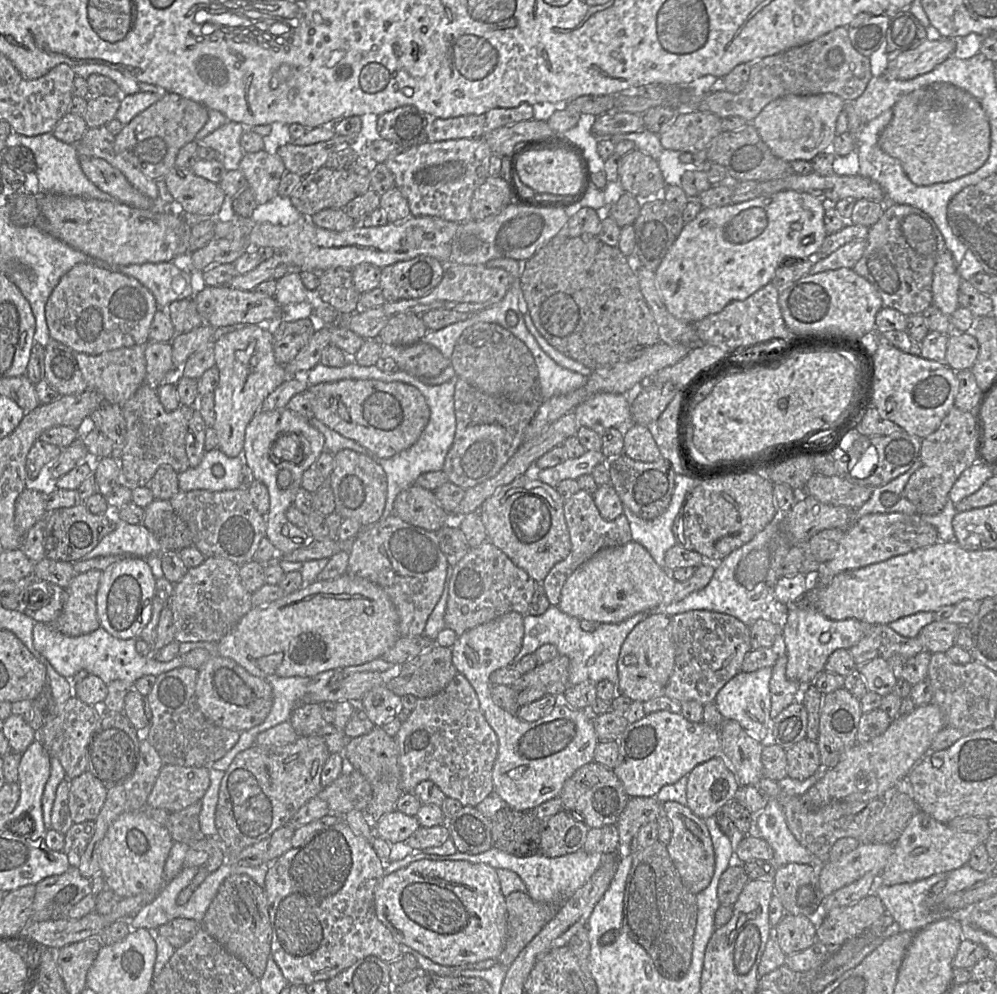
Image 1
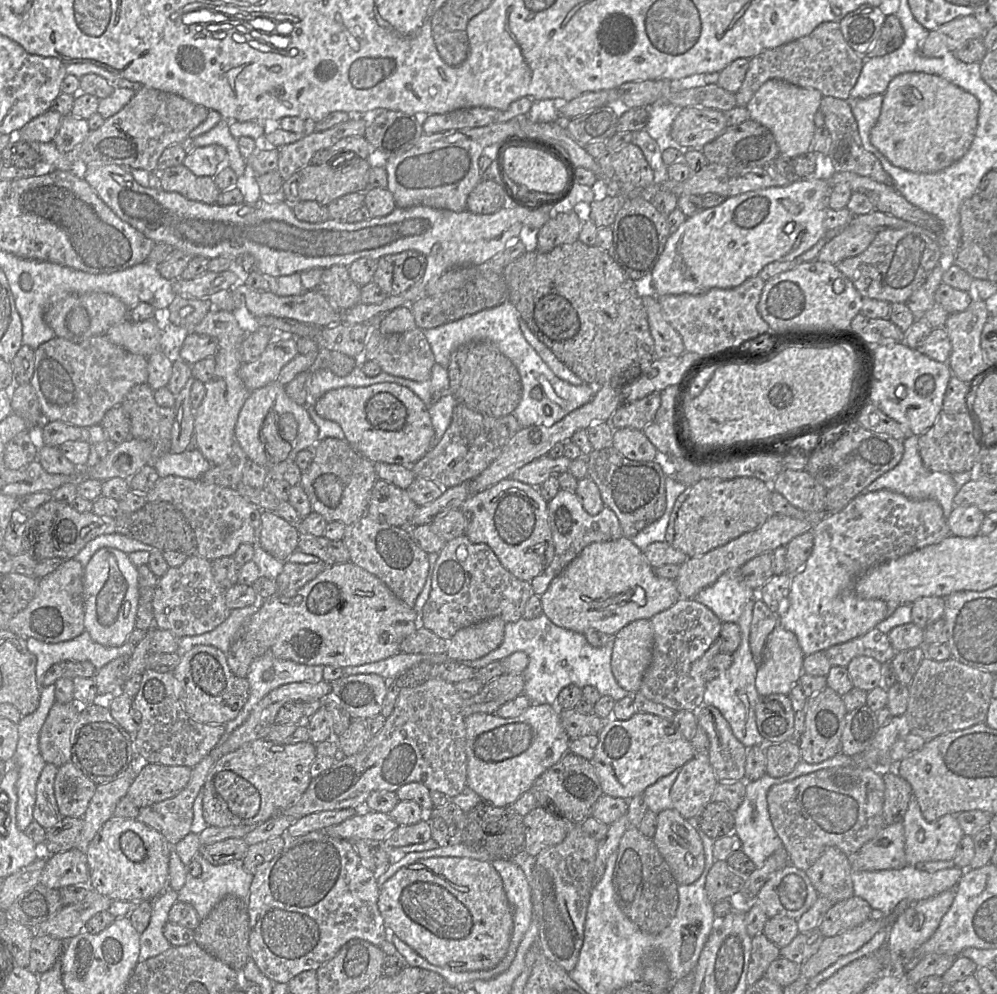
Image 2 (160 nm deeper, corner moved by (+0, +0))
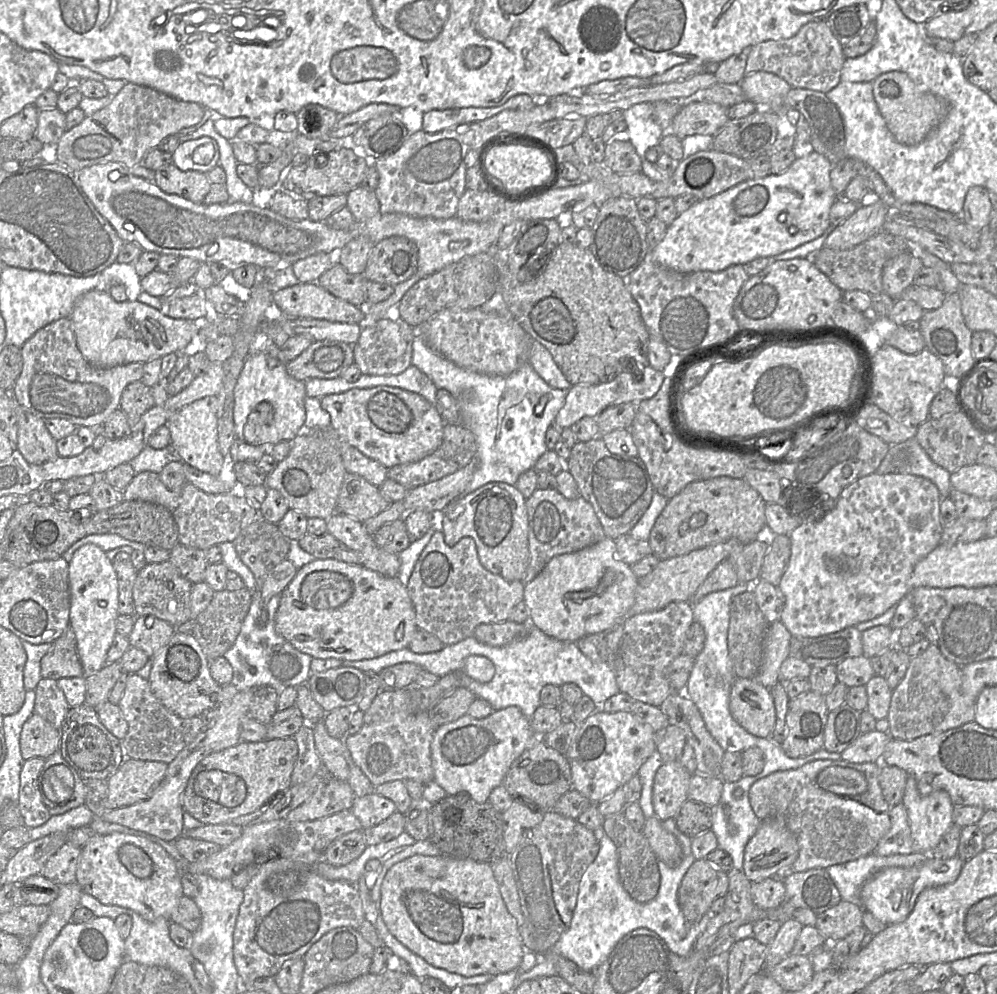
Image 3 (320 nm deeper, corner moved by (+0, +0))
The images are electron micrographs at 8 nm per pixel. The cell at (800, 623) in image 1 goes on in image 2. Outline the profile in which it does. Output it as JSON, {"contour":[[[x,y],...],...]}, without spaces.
{"contour":[[[880,490],[865,495],[857,495],[841,511],[828,515],[821,522],[813,526],[811,532],[814,537],[812,552],[805,565],[792,576],[790,591],[788,593],[786,602],[782,607],[782,612],[780,615],[778,615],[778,624],[780,624],[784,629],[791,631],[796,635],[799,646],[805,656],[812,653],[825,651],[831,646],[841,644],[864,635],[871,629],[875,628],[880,622],[888,618],[896,610],[898,606],[897,603],[886,602],[879,599],[864,599],[859,597],[855,592],[855,581],[859,576],[876,565],[885,563],[893,559],[897,559],[920,548],[936,544],[950,535],[947,519],[944,517],[942,508],[937,501],[930,499],[913,500],[905,497],[902,494],[898,494],[888,490]]]}

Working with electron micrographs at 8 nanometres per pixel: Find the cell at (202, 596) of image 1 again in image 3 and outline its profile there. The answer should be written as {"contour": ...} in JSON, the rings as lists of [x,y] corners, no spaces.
{"contour":[[[169,561],[146,564],[138,571],[133,586],[133,600],[136,616],[152,615],[164,620],[174,628],[191,619],[190,591],[192,584]]]}

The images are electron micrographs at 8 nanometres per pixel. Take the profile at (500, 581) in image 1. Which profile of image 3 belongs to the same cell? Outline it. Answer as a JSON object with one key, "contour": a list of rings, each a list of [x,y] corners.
{"contour":[[[439,529],[434,530],[406,585],[414,605],[417,628],[434,635],[445,646],[472,637],[474,629],[480,624],[507,621],[512,608],[524,599],[524,587],[521,580],[508,581],[485,569],[479,561],[476,543],[472,538],[463,537],[455,545],[449,546]]]}

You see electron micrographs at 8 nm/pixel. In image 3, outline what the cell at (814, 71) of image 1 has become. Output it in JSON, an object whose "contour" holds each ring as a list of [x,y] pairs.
{"contour":[[[811,21],[791,38],[767,40],[750,48],[744,76],[764,71],[773,73],[790,86],[827,93],[841,81],[846,57],[843,46],[833,35],[826,21]]]}

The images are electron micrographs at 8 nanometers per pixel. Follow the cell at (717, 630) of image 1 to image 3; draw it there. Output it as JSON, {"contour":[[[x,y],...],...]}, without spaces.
{"contour":[[[685,601],[673,602],[660,610],[626,618],[613,667],[620,691],[637,701],[657,707],[668,696],[677,693],[669,684],[667,668],[683,653],[688,631],[694,622],[693,605]]]}

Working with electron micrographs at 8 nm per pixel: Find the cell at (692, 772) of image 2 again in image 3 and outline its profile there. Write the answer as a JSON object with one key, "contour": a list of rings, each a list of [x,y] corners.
{"contour":[[[678,761],[666,762],[659,767],[652,791],[654,812],[659,820],[675,819],[688,800],[691,776]]]}

